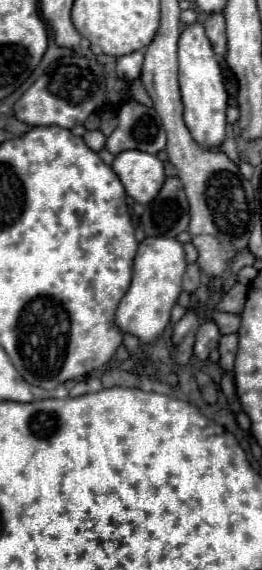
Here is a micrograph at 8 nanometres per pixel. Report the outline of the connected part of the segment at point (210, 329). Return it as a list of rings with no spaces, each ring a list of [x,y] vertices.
[[[207,321],[207,323],[201,323],[199,331],[197,331],[197,337],[195,337],[195,347],[193,347],[193,353],[197,359],[205,361],[211,353],[211,349],[217,345],[219,341],[219,329],[213,321]]]

